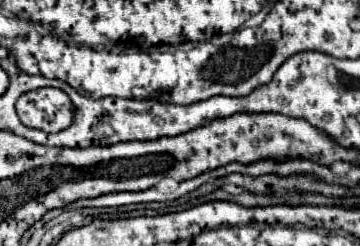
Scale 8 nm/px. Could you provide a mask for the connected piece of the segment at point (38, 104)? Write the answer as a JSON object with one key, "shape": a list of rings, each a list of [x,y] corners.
{"shape":[[[42,87],[20,95],[16,113],[26,127],[58,133],[72,123],[72,103],[68,95],[54,87]]]}

